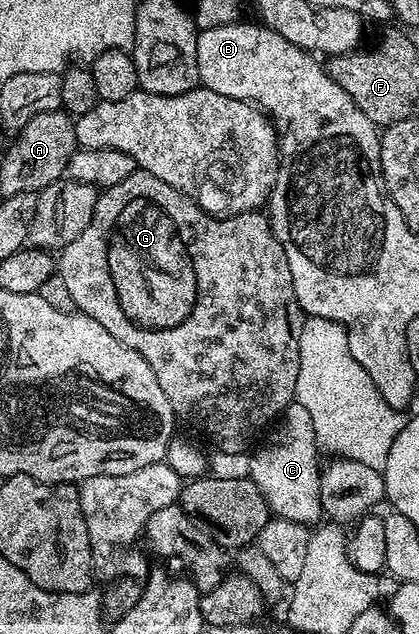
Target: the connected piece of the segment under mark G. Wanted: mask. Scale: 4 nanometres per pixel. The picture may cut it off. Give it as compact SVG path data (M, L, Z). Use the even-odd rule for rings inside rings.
M135 169L134 174L128 176L128 180L120 180L120 184L107 186L99 193L88 228L84 228L84 232L80 232L76 240L61 247L56 258L56 270L62 275L75 307L81 313L96 320L96 324L104 324L104 328L108 328L108 332L112 332L112 336L116 336L120 344L128 344L128 348L140 352L140 356L148 360L152 372L156 372L156 380L160 380L160 388L164 391L164 396L168 396L175 415L181 421L183 418L188 425L203 430L215 442L213 445L217 449L244 454L247 453L246 445L253 440L254 433L261 426L268 425L273 418L275 421L282 411L295 401L300 352L296 322L294 326L294 314L297 315L299 309L292 288L292 268L265 213L234 212L231 213L231 218L213 218L212 215L205 214L190 197L189 193L164 184L164 180L152 176L147 170Z

